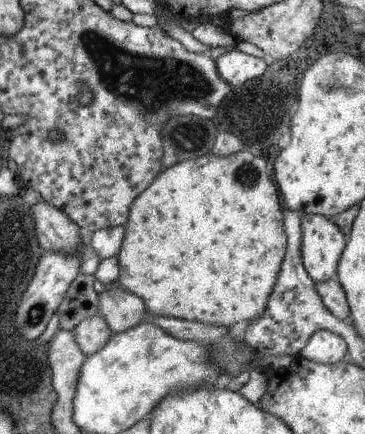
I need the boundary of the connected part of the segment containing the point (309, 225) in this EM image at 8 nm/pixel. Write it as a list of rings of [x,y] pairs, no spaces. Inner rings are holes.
[[[306,214],[301,225],[301,258],[305,270],[315,283],[336,278],[339,259],[347,237],[329,218]]]

